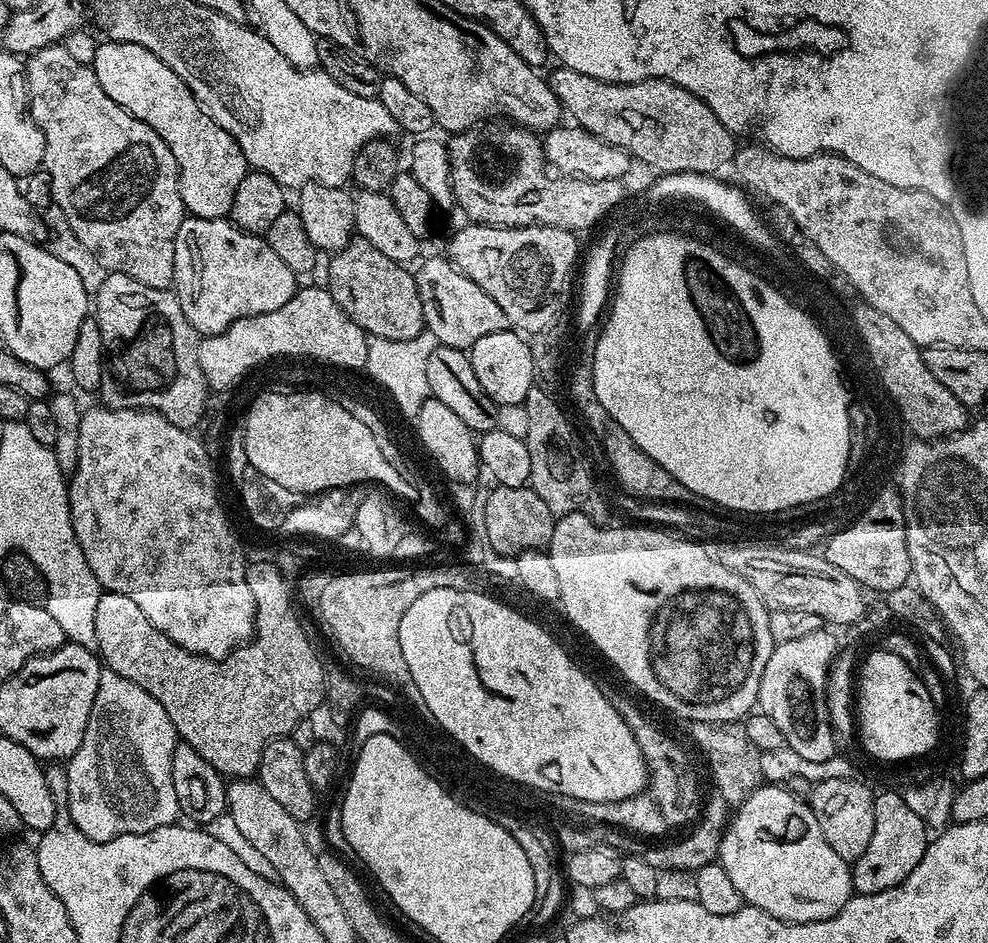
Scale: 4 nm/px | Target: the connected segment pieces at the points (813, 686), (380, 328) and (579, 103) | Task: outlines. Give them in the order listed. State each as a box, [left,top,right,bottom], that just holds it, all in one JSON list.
[[758,627,838,766],[326,238,425,340],[547,66,737,174]]

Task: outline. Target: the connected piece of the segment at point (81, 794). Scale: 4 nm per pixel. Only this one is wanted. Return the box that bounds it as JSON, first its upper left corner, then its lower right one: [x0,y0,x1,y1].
[66,670,180,842]

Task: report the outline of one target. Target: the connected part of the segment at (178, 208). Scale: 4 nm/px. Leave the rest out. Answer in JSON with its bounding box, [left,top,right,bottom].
[24,43,186,289]

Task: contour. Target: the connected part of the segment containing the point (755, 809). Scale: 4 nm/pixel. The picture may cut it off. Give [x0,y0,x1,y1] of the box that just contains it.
[718,786,854,924]

